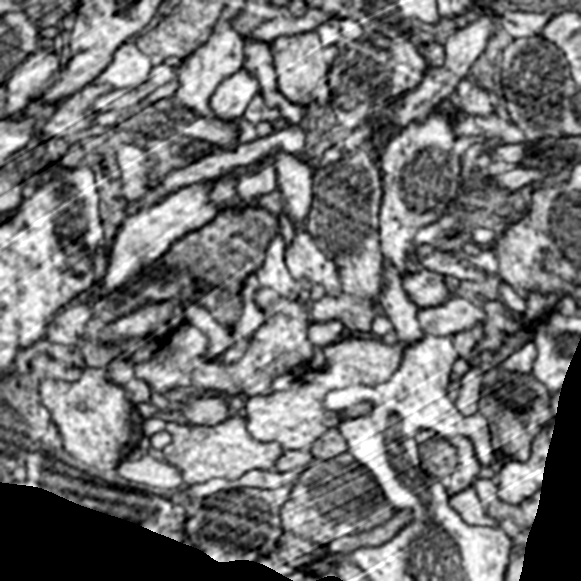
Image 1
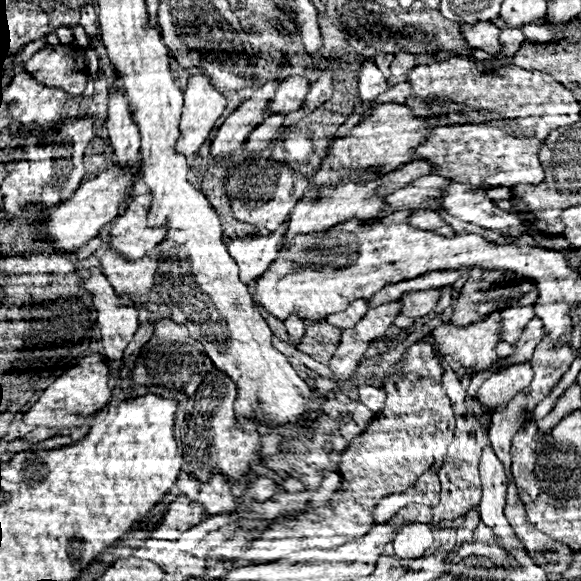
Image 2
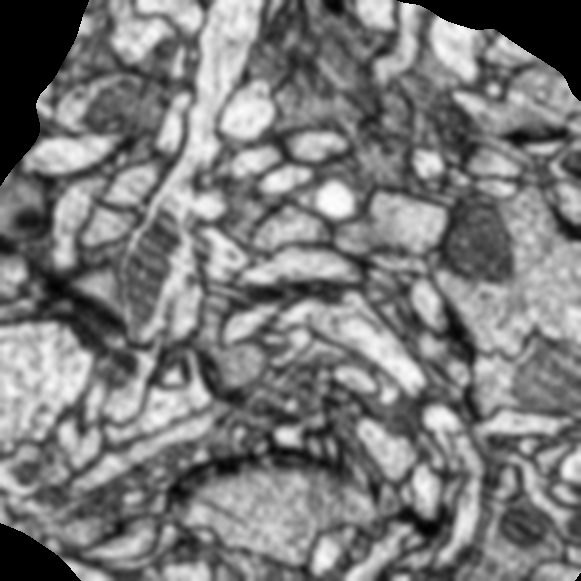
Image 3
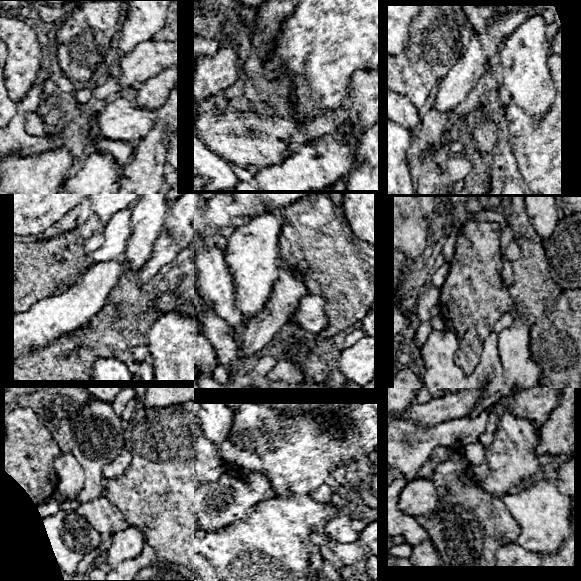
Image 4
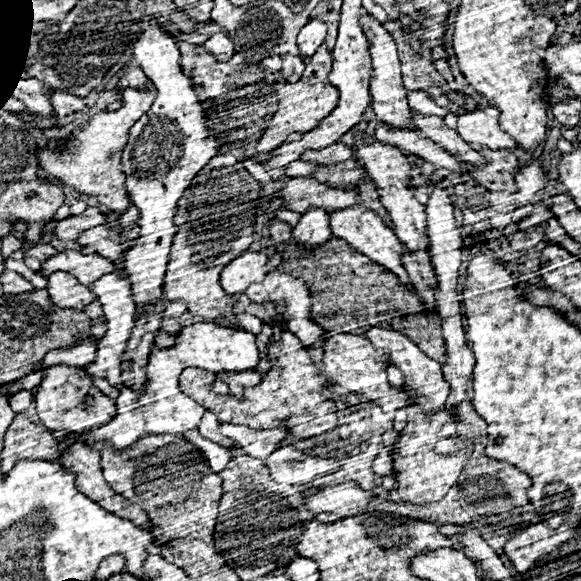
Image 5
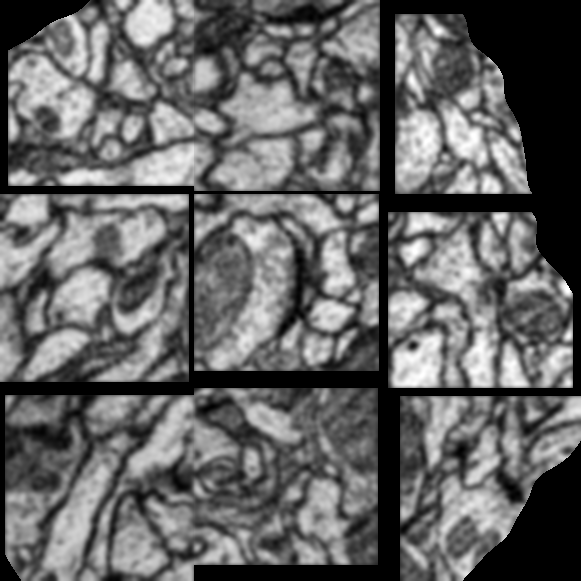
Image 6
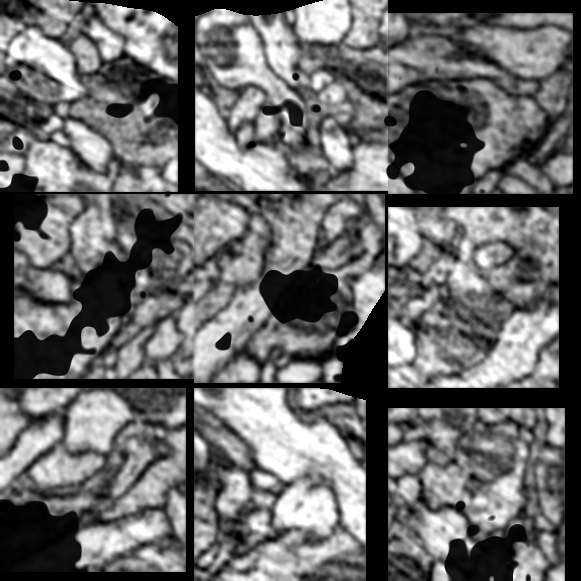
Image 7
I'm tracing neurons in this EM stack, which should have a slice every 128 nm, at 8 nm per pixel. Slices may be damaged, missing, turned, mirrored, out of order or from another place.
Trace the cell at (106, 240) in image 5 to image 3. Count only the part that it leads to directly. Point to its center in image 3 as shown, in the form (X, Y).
(513, 424)

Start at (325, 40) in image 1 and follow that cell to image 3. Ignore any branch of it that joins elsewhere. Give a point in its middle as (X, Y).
(459, 179)

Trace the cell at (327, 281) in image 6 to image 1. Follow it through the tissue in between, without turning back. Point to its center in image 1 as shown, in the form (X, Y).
(307, 261)

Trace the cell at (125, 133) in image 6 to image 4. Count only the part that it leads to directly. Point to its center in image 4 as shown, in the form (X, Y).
(148, 214)

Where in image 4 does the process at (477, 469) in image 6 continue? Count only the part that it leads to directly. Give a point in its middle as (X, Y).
(540, 206)

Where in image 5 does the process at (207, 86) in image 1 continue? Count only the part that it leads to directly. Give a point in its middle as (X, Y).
(387, 96)

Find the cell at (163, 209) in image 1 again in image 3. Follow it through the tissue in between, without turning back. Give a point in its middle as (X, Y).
(292, 265)

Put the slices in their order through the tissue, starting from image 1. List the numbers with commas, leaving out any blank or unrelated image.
1, 5, 4, 3, 2, 7, 6

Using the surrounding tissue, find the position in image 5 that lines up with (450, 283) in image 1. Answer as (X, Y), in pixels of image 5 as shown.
(104, 239)

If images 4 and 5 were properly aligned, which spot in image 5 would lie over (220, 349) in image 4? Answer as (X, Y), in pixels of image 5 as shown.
(292, 178)

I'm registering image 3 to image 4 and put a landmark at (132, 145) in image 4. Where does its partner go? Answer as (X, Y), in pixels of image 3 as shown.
(193, 156)

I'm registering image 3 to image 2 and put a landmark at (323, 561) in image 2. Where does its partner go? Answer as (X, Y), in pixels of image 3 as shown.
(94, 570)

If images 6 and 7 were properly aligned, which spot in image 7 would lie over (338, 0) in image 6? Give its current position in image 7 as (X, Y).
(143, 153)

